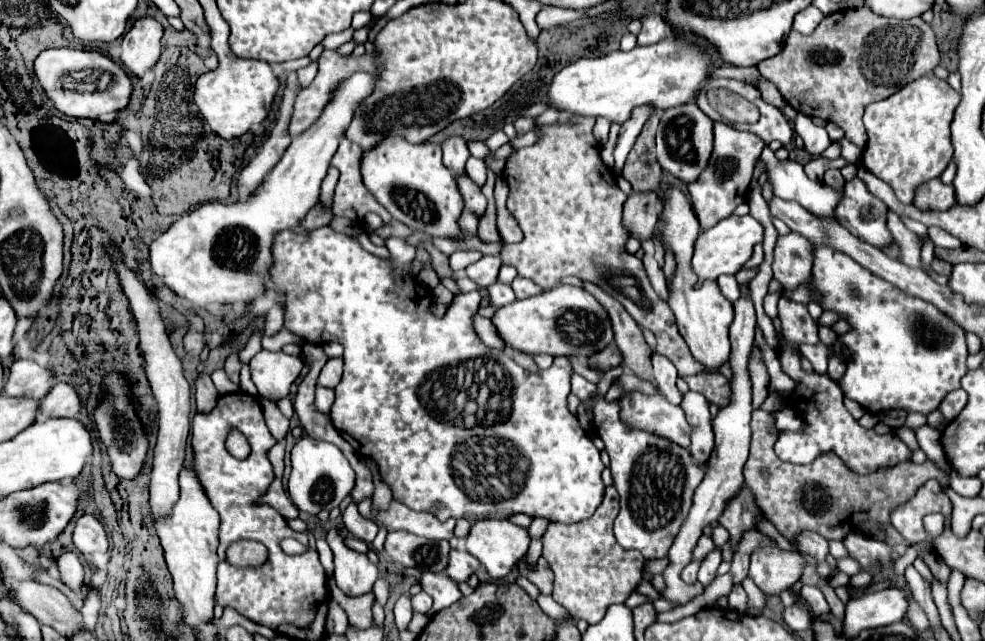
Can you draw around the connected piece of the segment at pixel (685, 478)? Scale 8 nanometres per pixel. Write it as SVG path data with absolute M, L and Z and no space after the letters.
M575 372L571 378L571 393L582 402L592 402L594 432L602 438L610 456L614 486L620 494L620 514L614 522L614 536L618 544L640 550L646 560L664 558L674 542L674 536L688 518L694 490L706 476L708 466L694 462L688 448L622 422L620 400L606 402L604 396L598 396L594 383Z

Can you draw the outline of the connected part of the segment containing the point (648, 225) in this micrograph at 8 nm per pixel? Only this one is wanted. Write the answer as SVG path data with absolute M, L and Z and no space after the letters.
M658 190L632 192L624 204L624 224L630 230L630 236L638 240L650 238L662 208L664 200Z

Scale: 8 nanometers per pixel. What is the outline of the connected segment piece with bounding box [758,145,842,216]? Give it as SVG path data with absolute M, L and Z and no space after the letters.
M766 145L758 162L764 164L766 168L766 176L768 176L768 182L772 184L772 192L774 196L782 198L782 200L794 200L798 204L802 204L808 212L816 214L816 216L834 216L834 206L840 202L842 194L840 192L834 192L830 186L822 184L822 182L812 182L806 174L804 174L804 168L798 160L794 158L786 158L786 160L778 160L774 156L774 152Z

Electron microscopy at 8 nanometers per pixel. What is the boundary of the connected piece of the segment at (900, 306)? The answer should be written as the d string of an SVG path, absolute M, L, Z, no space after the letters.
M816 246L814 250L812 280L808 284L802 284L796 292L784 292L784 296L794 302L808 304L812 300L810 290L818 290L822 294L824 310L834 310L852 324L852 330L842 336L842 340L846 340L852 348L852 366L846 368L844 376L838 380L838 386L842 388L844 396L856 400L868 412L878 414L882 410L904 408L908 412L928 414L938 408L948 392L960 388L968 358L964 332L954 326L954 322L950 322L946 314L942 314L940 310L936 312L931 303L906 294L890 282L875 276L870 270L862 268L850 256L824 246Z

